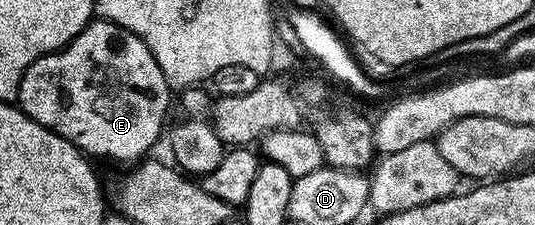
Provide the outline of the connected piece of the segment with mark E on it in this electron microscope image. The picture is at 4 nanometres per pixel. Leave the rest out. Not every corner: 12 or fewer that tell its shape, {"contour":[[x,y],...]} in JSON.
{"contour":[[97,17],[39,57],[16,102],[94,160],[166,130],[169,80]]}

